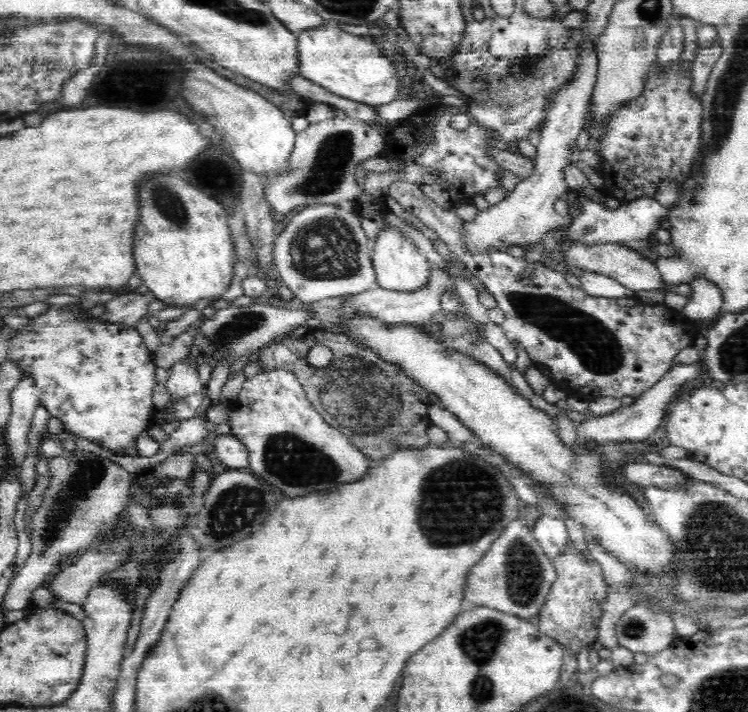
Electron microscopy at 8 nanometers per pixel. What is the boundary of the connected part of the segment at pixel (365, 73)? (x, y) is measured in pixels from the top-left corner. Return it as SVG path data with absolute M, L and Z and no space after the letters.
M322 24L312 30L296 32L297 68L300 76L316 82L338 97L349 98L367 105L382 106L400 98L403 85L396 75L393 59L381 54L374 42L348 34L332 24Z

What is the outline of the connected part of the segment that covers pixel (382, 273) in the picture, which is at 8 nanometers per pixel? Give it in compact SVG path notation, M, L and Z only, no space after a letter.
M384 228L376 234L376 238L372 241L371 259L373 260L377 285L386 290L414 292L414 290L424 288L430 282L432 267L426 259L425 253L420 251L413 242L408 242L395 228Z

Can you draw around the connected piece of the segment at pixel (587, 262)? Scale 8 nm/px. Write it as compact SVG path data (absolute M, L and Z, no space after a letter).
M570 242L562 246L563 257L567 264L572 267L580 267L584 271L600 272L610 275L612 279L620 282L624 286L635 291L644 290L664 290L664 281L660 278L660 271L656 268L655 263L650 262L646 257L638 255L638 252L632 251L630 247L620 245L620 243L606 243L594 246L587 244L578 244Z

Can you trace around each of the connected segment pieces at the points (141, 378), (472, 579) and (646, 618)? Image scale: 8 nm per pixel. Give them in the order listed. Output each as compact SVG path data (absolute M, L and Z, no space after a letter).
M48 309L46 314L42 313L42 316L38 316L38 318L32 318L28 322L28 326L24 327L26 327L26 330L22 330L20 334L16 334L12 338L12 342L10 342L10 356L14 360L18 360L20 366L26 366L26 368L22 368L26 374L32 374L34 386L38 388L38 391L42 392L42 398L39 398L39 401L44 404L51 417L62 420L64 428L70 433L80 435L82 438L93 441L112 452L118 449L136 447L137 440L141 438L140 434L150 425L157 411L153 406L154 388L157 386L157 383L154 382L154 362L150 360L150 350L146 347L144 341L142 341L142 336L136 328L131 325L120 325L119 323L112 322L104 324L104 322L96 322L96 320L84 318L84 316L76 318L70 312L52 309Z
M520 520L512 522L504 534L491 544L492 550L484 553L484 562L468 575L468 590L463 590L463 600L474 602L478 606L496 608L501 613L518 616L522 619L532 618L546 604L547 594L552 583L557 579L556 567L552 559L546 556L531 529Z
M634 604L618 620L616 624L618 643L632 652L645 652L648 656L659 653L668 648L672 642L679 638L674 621L666 612L654 612L654 609L642 604Z

